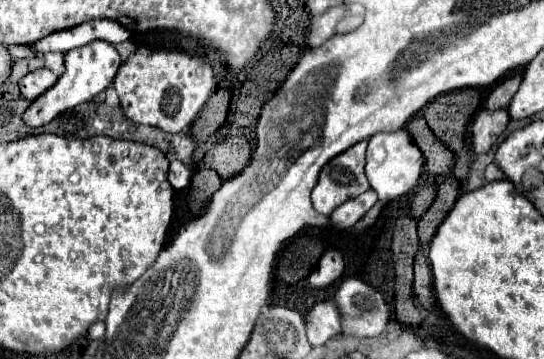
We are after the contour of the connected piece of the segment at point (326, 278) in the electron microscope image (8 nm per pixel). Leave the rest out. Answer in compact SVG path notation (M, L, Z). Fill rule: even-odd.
M331 249L331 251L325 251L325 255L319 259L317 267L307 277L307 281L311 287L327 287L343 275L343 269L345 269L345 263L343 263L341 253Z

